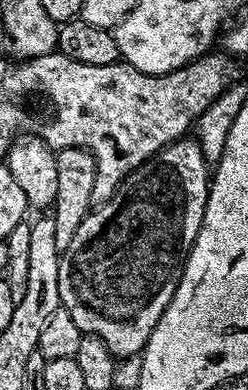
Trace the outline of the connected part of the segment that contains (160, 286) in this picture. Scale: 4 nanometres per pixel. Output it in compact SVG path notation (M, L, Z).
M198 140L174 141L132 171L107 202L94 206L81 227L77 227L73 243L62 250L57 271L60 306L73 315L73 323L80 331L101 339L115 358L142 354L153 327L157 327L165 307L169 307L183 265L203 226L208 192L209 162Z

